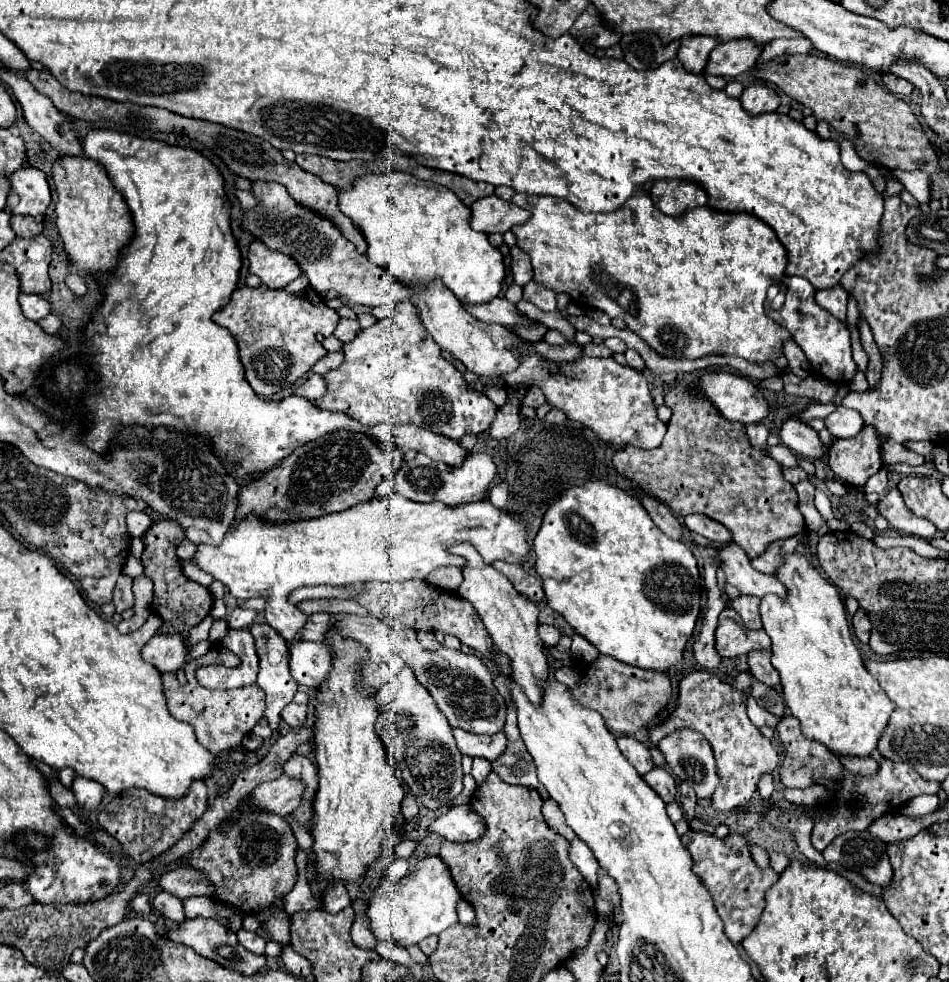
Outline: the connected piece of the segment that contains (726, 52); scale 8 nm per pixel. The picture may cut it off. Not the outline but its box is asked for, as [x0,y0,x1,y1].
[705,39,763,77]

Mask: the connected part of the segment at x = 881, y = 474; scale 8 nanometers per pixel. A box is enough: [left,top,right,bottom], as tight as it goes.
[863,469,887,495]

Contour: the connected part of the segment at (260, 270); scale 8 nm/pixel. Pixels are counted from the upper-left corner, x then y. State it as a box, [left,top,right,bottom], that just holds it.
[247,241,301,289]

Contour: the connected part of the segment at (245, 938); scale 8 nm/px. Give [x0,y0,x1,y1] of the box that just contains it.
[237,929,265,955]

